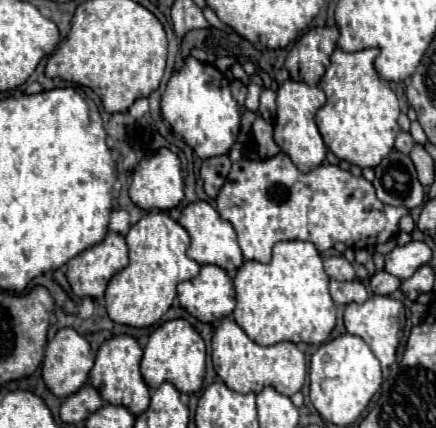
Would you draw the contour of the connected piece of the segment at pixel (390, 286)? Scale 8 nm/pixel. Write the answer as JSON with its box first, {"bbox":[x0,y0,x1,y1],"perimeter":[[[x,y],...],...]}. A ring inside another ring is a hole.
{"bbox":[371,272,401,296],"perimeter":[[[375,272],[373,276],[371,276],[371,290],[373,290],[373,294],[383,294],[383,296],[389,296],[389,294],[393,294],[399,286],[401,286],[401,280],[399,278],[395,278],[395,276],[391,276],[389,272]]]}

